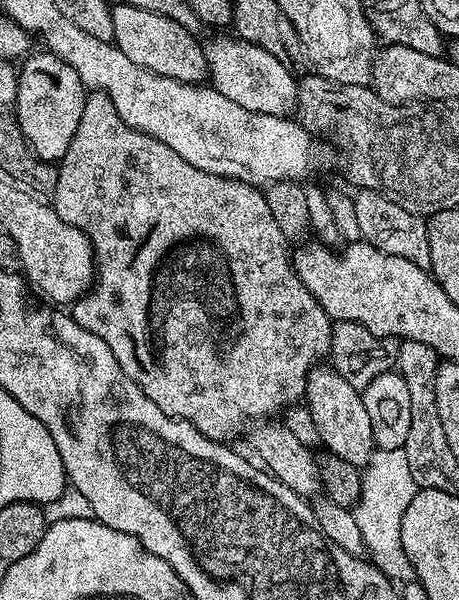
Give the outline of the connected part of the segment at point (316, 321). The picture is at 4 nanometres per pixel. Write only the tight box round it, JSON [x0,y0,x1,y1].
[52,92,332,444]

